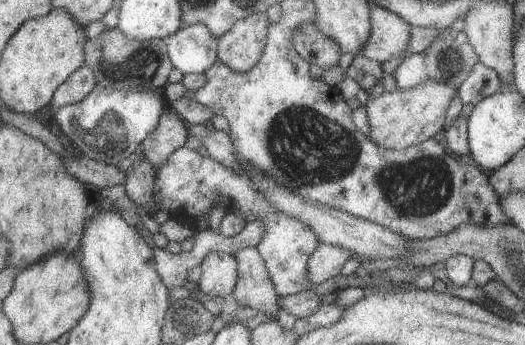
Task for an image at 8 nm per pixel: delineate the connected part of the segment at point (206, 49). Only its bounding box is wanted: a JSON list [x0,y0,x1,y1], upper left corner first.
[165,24,218,75]

